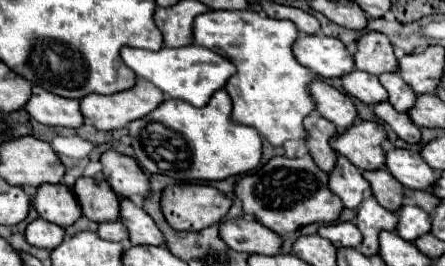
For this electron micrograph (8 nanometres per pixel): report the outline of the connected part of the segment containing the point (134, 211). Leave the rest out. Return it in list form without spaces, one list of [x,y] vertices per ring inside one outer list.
[[[121,199],[121,223],[129,229],[131,245],[165,245],[165,237],[155,221],[133,201]]]

